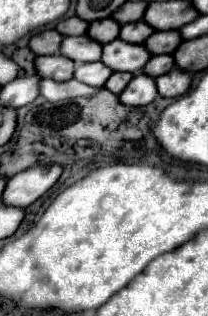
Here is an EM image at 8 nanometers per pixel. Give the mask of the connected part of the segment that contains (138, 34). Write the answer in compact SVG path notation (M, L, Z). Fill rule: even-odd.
M134 21L134 23L126 23L120 29L120 37L126 43L144 43L150 35L154 33L154 29L146 23L146 21Z

